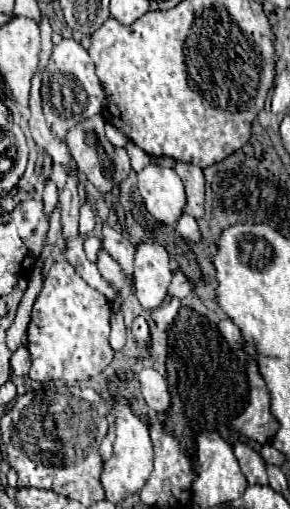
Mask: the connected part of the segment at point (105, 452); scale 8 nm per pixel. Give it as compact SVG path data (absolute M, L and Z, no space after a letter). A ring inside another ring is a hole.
M112 413L108 415L108 423L110 423L110 431L108 431L108 435L104 437L104 441L100 445L100 459L102 459L102 463L112 457L112 441L114 441L114 415Z

